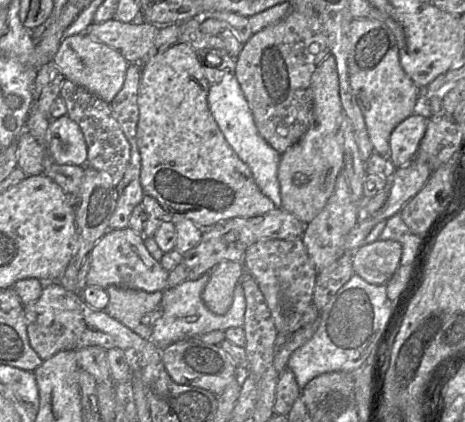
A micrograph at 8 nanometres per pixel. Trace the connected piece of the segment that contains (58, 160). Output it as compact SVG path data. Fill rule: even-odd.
M68 115L50 121L46 155L58 165L87 164L87 146L83 133Z

